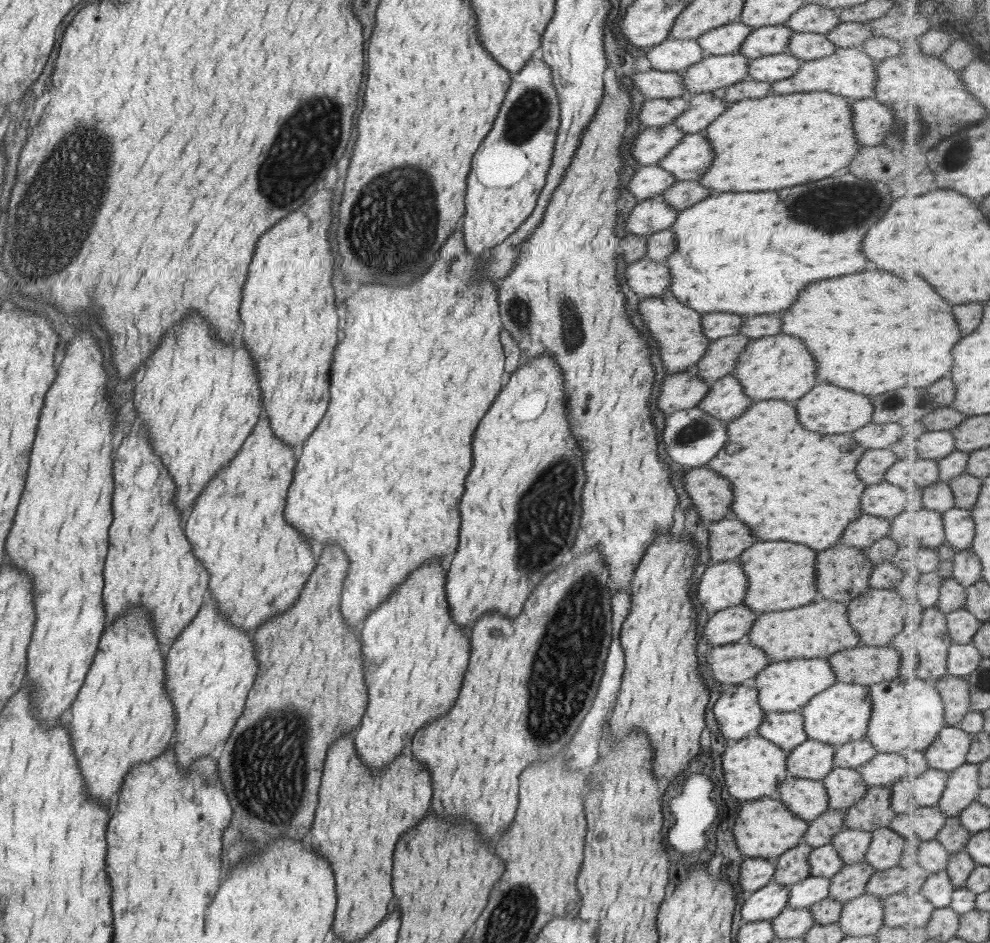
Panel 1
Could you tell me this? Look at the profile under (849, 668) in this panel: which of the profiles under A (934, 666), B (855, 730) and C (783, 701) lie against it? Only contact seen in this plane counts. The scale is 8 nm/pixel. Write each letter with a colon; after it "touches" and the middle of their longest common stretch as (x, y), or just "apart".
A: touches (898, 657)
B: touches (851, 682)
C: touches (831, 669)

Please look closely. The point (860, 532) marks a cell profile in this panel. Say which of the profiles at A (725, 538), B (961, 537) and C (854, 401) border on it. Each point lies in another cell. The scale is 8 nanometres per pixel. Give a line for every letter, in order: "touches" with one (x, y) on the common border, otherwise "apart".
A: apart
B: apart
C: apart

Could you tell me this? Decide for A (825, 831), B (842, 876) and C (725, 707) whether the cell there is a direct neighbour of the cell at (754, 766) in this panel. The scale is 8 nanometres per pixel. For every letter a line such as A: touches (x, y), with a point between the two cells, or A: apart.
A: apart
B: apart
C: touches (741, 738)

